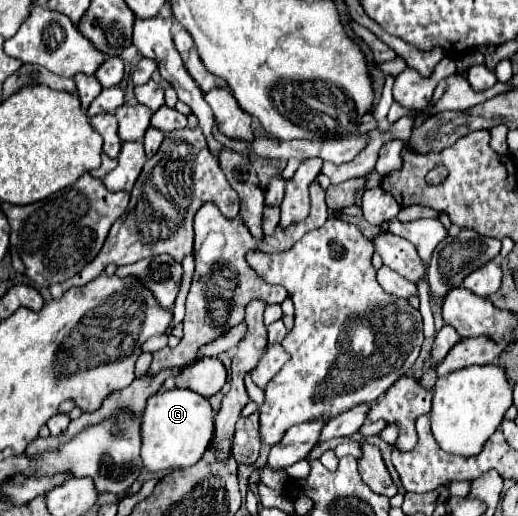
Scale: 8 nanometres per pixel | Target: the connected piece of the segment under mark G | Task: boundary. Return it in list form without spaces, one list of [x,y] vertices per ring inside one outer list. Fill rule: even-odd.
[[[183,388],[157,392],[147,400],[147,408],[141,416],[143,470],[163,472],[181,466],[193,466],[211,444],[211,438],[213,438],[213,410],[201,394]]]

